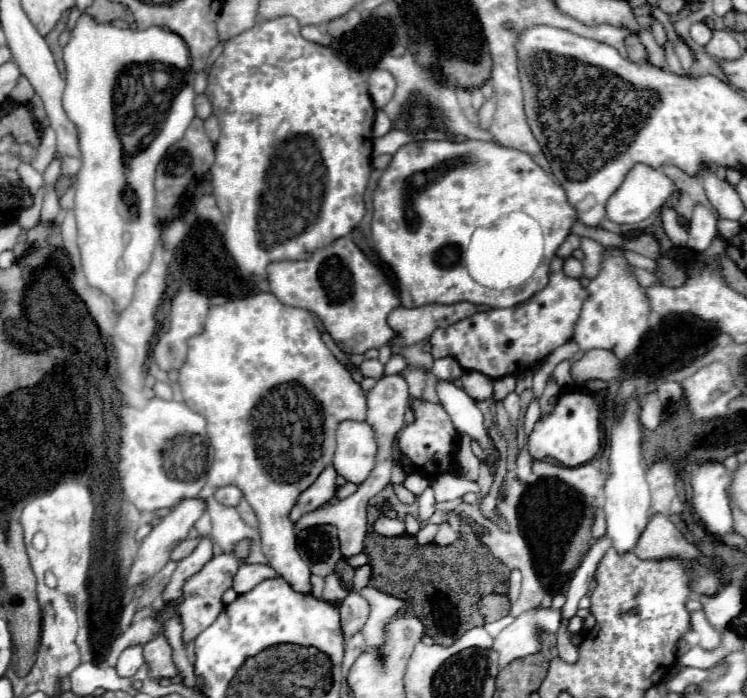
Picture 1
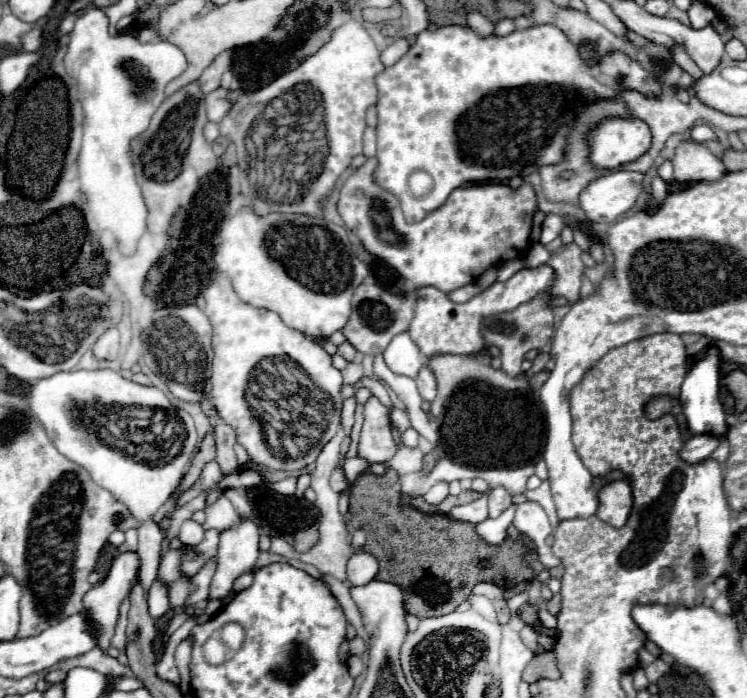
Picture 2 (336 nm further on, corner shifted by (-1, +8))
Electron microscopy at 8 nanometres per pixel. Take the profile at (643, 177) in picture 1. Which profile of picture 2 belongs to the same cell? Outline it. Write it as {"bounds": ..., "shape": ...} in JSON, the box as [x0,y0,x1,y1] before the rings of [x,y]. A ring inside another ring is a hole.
{"bounds":[580,171,644,223],"shape":[[[612,171],[598,177],[580,195],[580,207],[592,223],[612,223],[630,211],[644,191],[644,175],[638,171]]]}

